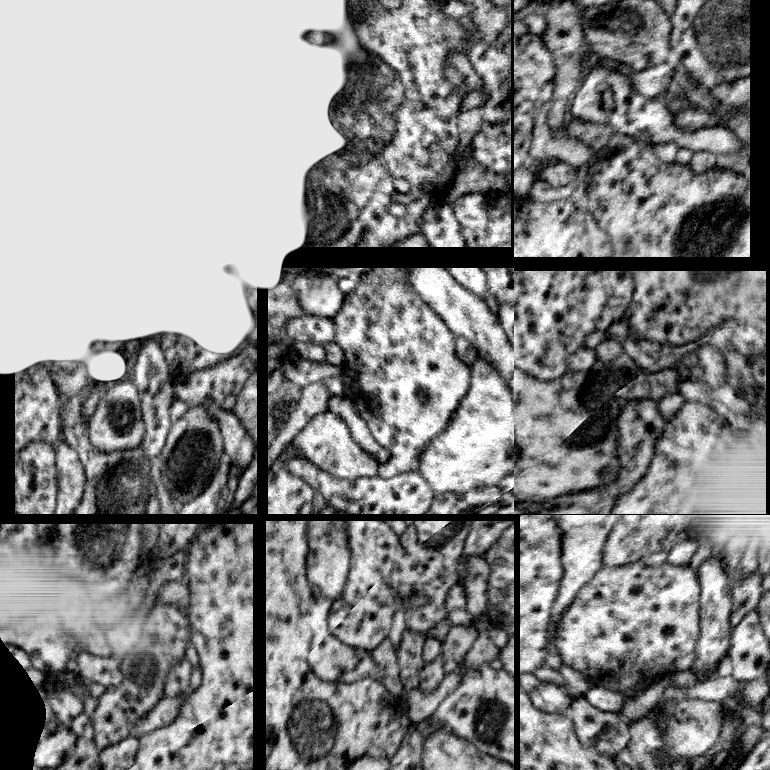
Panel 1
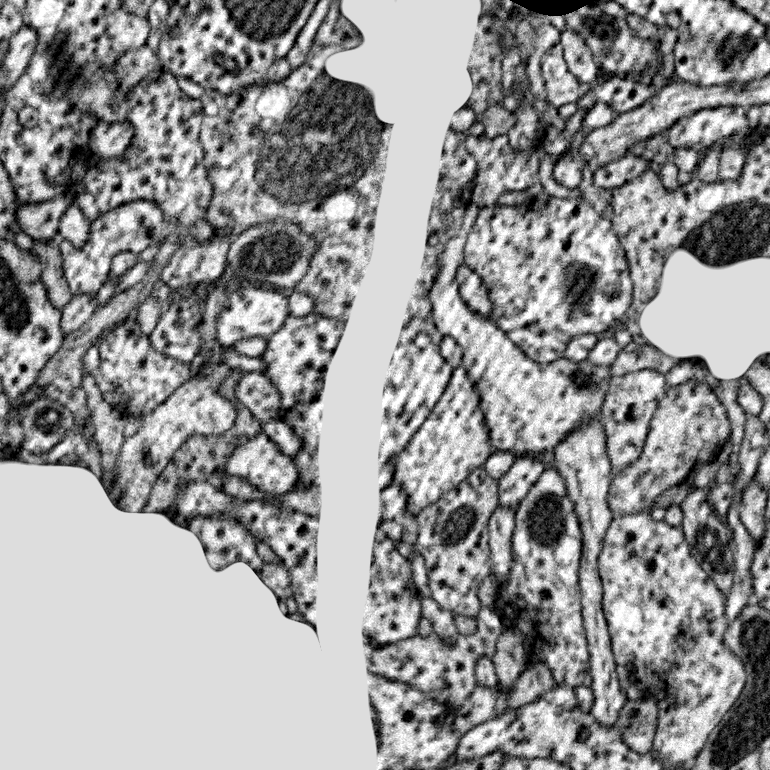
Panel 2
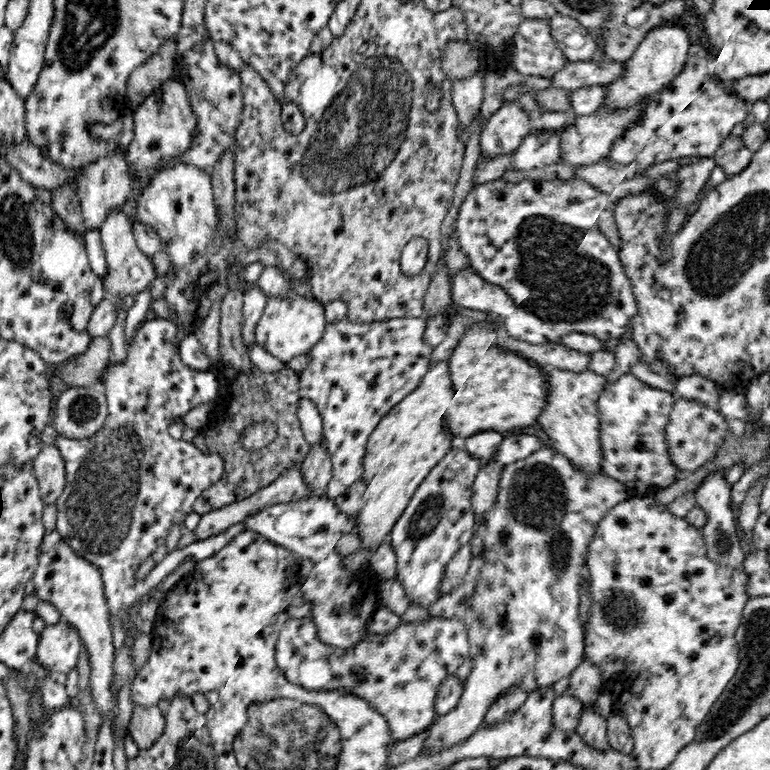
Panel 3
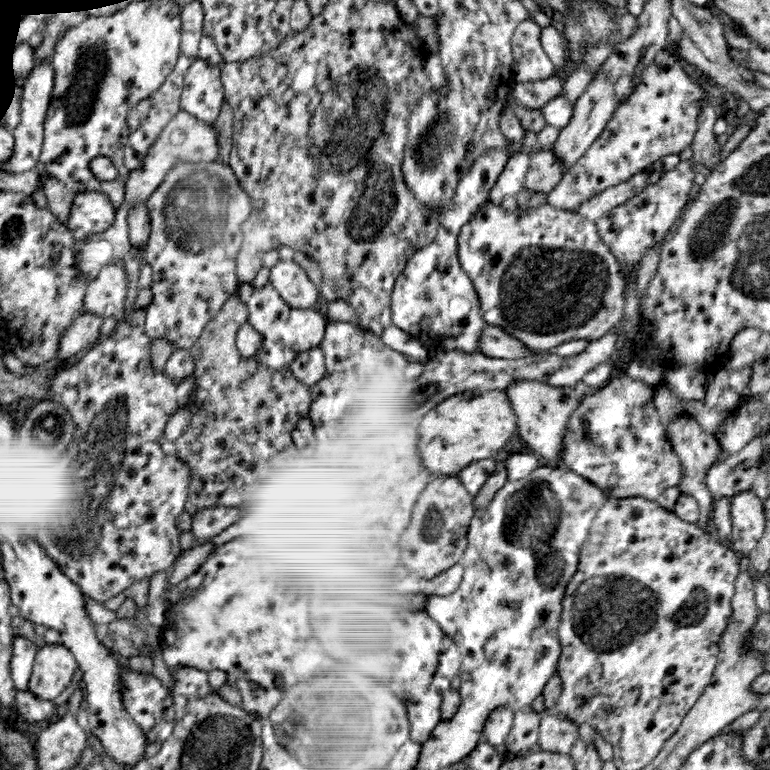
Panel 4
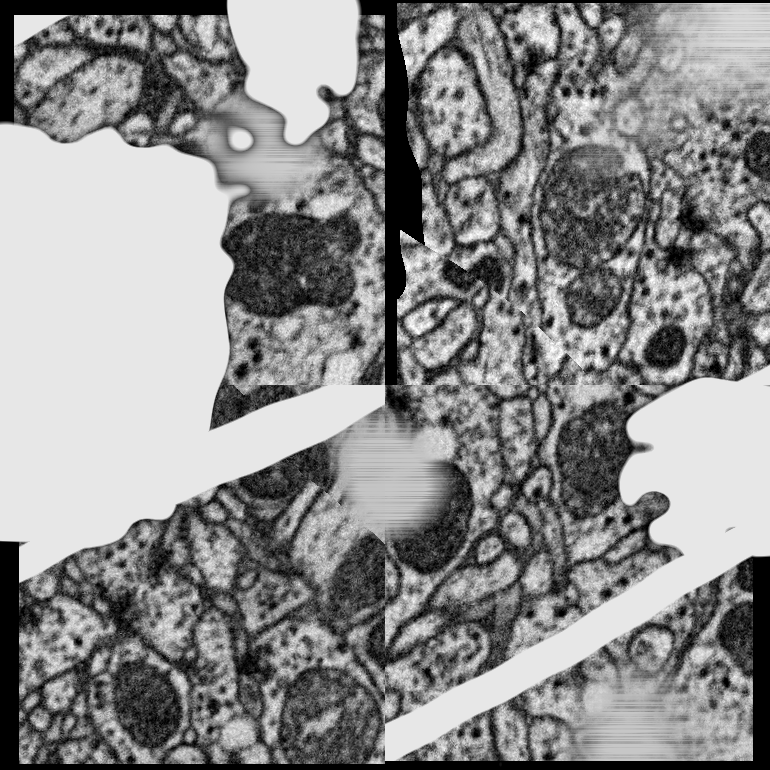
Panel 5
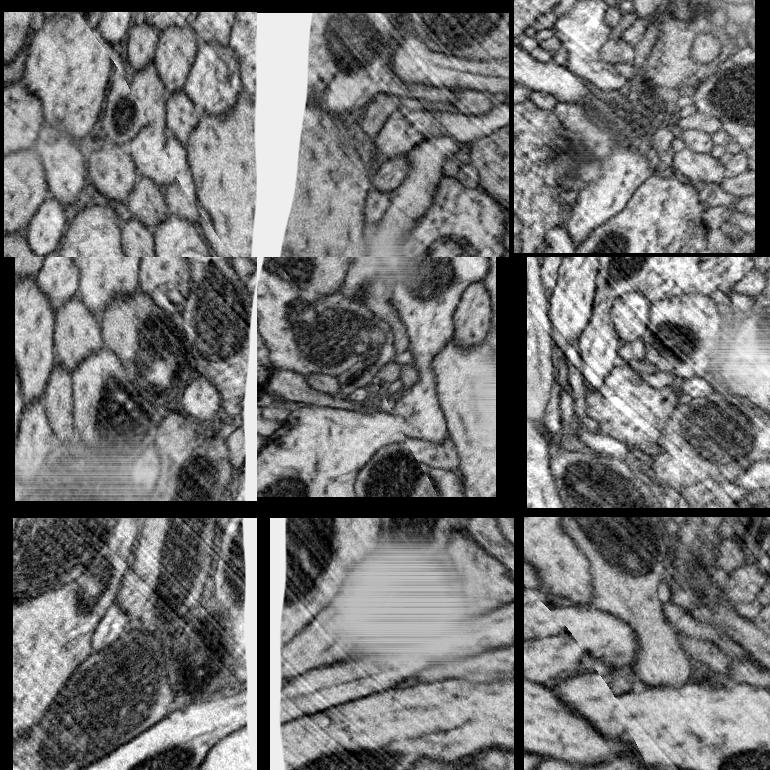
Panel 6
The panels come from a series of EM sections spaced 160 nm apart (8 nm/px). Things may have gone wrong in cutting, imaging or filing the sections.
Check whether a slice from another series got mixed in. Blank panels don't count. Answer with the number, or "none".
6

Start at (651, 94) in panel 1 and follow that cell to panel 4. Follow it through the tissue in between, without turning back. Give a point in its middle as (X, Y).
(533, 95)

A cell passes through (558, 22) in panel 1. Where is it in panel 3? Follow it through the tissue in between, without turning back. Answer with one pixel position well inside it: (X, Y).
(577, 46)

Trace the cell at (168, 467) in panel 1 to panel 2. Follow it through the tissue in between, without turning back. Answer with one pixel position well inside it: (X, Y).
(194, 408)

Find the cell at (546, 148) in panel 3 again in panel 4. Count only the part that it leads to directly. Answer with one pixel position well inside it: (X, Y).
(510, 181)

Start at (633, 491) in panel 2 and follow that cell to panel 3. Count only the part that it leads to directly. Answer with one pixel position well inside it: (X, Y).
(694, 431)

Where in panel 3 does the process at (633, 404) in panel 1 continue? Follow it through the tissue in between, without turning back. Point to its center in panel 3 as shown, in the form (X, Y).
(633, 456)

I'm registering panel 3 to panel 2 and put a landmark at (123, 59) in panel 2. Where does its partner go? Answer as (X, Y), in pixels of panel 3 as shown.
(157, 25)

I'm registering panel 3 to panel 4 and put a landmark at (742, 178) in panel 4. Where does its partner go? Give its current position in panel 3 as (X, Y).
(762, 180)

